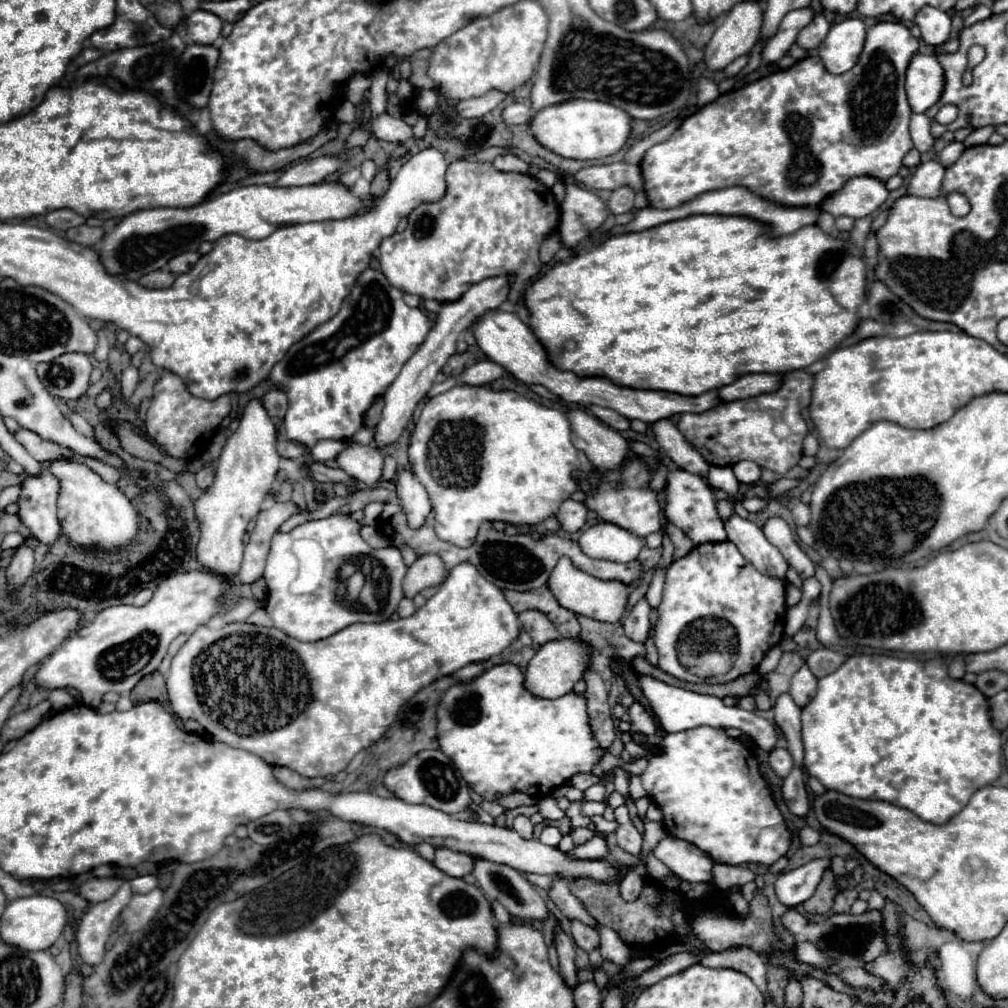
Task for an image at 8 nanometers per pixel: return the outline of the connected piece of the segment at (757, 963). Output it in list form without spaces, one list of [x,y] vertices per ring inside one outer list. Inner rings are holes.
[[[731,947],[725,951],[709,951],[703,961],[705,967],[729,967],[745,973],[765,995],[767,995],[767,977],[763,957],[751,947]]]

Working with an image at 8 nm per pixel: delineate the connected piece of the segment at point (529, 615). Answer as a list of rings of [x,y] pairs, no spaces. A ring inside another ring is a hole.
[[[523,611],[519,615],[519,621],[523,623],[523,629],[531,635],[533,639],[533,647],[539,649],[543,643],[559,639],[557,629],[553,627],[553,623],[547,619],[545,613],[541,611]]]

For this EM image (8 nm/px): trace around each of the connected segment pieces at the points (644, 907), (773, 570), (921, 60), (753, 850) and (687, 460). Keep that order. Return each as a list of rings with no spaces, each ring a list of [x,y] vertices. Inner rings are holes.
[[[571,879],[569,889],[601,925],[617,931],[619,937],[629,945],[653,943],[653,941],[663,939],[663,937],[673,933],[673,925],[671,925],[671,919],[669,919],[671,917],[671,907],[661,899],[661,893],[659,893],[657,885],[653,885],[653,883],[645,883],[643,893],[633,903],[627,903],[627,901],[621,899],[617,885],[593,883],[589,879]],[[657,901],[661,903],[661,911],[653,909],[653,903],[657,903]]]
[[[731,515],[731,519],[725,523],[729,541],[737,545],[741,555],[753,563],[757,571],[761,571],[767,577],[775,577],[787,583],[787,561],[781,555],[781,551],[767,541],[763,531],[747,519],[741,519],[739,515]]]
[[[917,53],[907,69],[907,97],[913,113],[925,113],[931,105],[935,105],[941,99],[941,91],[945,89],[945,71],[935,55],[921,55]]]
[[[695,727],[689,731],[669,733],[661,739],[661,753],[649,757],[647,769],[641,773],[647,797],[663,811],[663,827],[669,835],[693,843],[705,851],[715,863],[773,865],[791,847],[791,831],[779,811],[765,777],[759,771],[755,755],[739,741],[715,727]]]
[[[663,419],[653,423],[653,433],[657,437],[659,447],[673,459],[673,463],[677,463],[677,467],[707,479],[711,465],[705,463],[705,459],[701,459],[701,453],[681,435],[673,421]]]

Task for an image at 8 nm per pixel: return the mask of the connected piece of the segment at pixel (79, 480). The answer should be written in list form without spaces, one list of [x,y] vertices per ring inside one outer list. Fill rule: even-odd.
[[[53,459],[47,463],[47,471],[61,483],[59,491],[59,521],[63,533],[75,545],[95,545],[99,549],[115,551],[125,547],[137,533],[137,513],[129,499],[117,485],[103,481],[91,467],[73,459]]]

